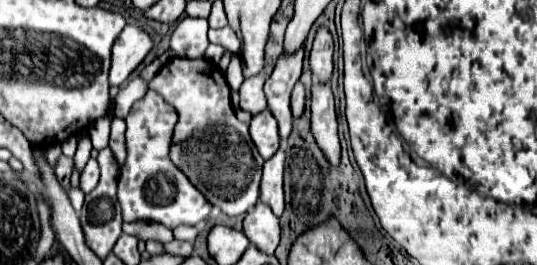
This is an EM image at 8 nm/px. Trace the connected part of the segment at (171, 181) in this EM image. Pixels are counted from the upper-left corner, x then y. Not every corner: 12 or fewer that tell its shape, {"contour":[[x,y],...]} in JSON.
{"contour":[[155,91],[127,115],[125,221],[197,225],[209,201],[171,163],[177,111]]}

